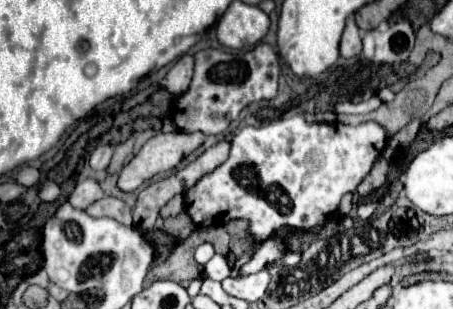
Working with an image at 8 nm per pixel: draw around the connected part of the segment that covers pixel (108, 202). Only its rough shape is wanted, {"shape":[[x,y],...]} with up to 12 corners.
{"shape":[[103,197],[87,209],[91,217],[111,217],[133,223],[131,207],[123,199]]}

